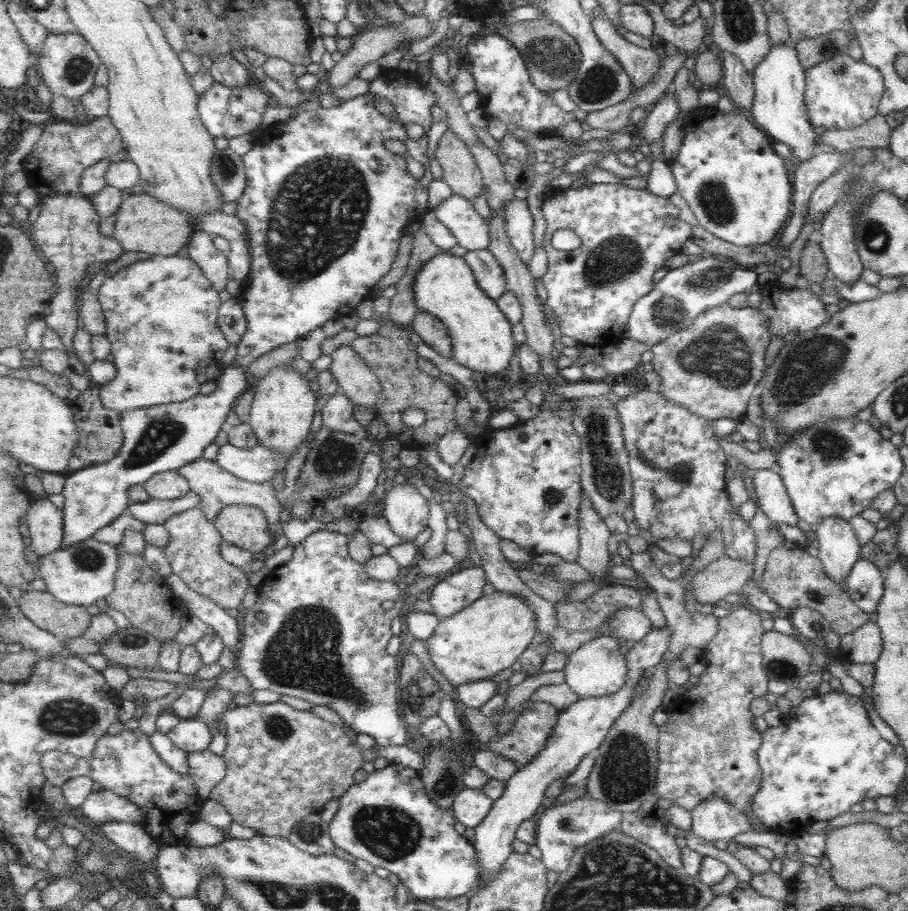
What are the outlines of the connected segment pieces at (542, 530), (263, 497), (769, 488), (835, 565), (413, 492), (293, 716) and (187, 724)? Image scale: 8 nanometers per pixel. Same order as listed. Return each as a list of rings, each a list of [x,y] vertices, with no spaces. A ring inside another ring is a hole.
[[[567,399],[563,402],[561,408],[553,408],[553,406],[541,406],[541,412],[539,416],[535,416],[535,420],[530,422],[517,424],[515,428],[507,428],[507,430],[497,430],[489,429],[482,431],[476,437],[476,452],[474,458],[468,464],[464,470],[464,475],[458,483],[458,487],[467,496],[470,496],[475,501],[478,506],[479,516],[481,520],[493,530],[502,540],[509,540],[509,542],[515,542],[519,546],[525,548],[529,551],[532,556],[537,556],[538,554],[545,554],[546,552],[551,552],[551,554],[557,554],[566,562],[578,562],[580,555],[580,544],[581,536],[579,532],[580,527],[580,510],[582,510],[582,498],[583,490],[582,487],[582,449],[581,440],[575,432],[575,426],[573,426],[573,415],[575,415],[575,409],[577,409],[577,400]]]
[[[199,458],[197,461],[187,464],[183,468],[179,468],[175,474],[187,478],[190,487],[201,497],[201,504],[198,506],[211,521],[215,521],[221,510],[226,506],[235,504],[246,504],[247,506],[255,506],[264,510],[267,520],[274,527],[281,518],[281,510],[283,505],[277,500],[277,491],[273,488],[271,482],[253,483],[247,482],[227,472],[217,464],[216,461],[207,460],[207,458]]]
[[[765,469],[753,472],[753,490],[761,512],[772,522],[797,526],[798,516],[794,513],[781,478],[775,471]]]
[[[826,516],[813,526],[812,531],[815,534],[814,545],[819,550],[816,557],[826,577],[844,584],[860,550],[851,525],[837,516]]]
[[[411,483],[393,485],[383,507],[384,517],[395,534],[417,540],[429,522],[429,502]]]
[[[252,702],[224,712],[228,747],[224,754],[227,763],[225,778],[211,793],[210,798],[227,807],[233,821],[267,836],[288,836],[299,822],[315,813],[322,813],[332,800],[340,800],[355,784],[353,774],[365,764],[358,745],[349,740],[343,727],[327,722],[312,710],[297,710],[285,702]]]
[[[199,718],[180,720],[168,735],[181,750],[191,754],[209,753],[213,732]]]

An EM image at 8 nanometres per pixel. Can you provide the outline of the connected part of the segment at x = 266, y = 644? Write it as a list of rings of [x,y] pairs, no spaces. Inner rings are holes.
[[[327,530],[315,532],[311,534],[311,536],[307,536],[299,546],[294,547],[294,555],[289,562],[269,572],[268,576],[257,588],[258,596],[256,602],[243,613],[244,631],[242,633],[240,648],[236,651],[237,659],[235,664],[241,669],[243,676],[247,678],[247,682],[249,682],[249,686],[251,686],[253,690],[272,690],[279,695],[284,694],[287,696],[294,696],[295,698],[302,698],[312,705],[318,704],[321,706],[328,706],[335,710],[335,712],[338,712],[351,729],[357,733],[372,736],[378,745],[401,746],[407,742],[409,724],[405,724],[405,719],[401,720],[401,712],[399,712],[399,693],[401,691],[400,678],[397,678],[397,674],[400,674],[400,672],[397,672],[397,670],[400,670],[399,664],[397,664],[397,660],[395,660],[393,656],[389,658],[387,646],[389,646],[389,640],[393,638],[391,622],[393,622],[393,618],[399,616],[401,610],[403,610],[403,596],[401,596],[401,592],[399,592],[400,585],[397,584],[397,582],[375,580],[374,577],[366,571],[364,563],[356,561],[354,557],[350,555],[347,538],[348,536],[339,534],[339,532],[328,532]],[[387,600],[392,600],[395,604],[395,608],[383,608],[383,602],[387,602]],[[257,612],[266,614],[265,621],[261,621],[257,618]]]

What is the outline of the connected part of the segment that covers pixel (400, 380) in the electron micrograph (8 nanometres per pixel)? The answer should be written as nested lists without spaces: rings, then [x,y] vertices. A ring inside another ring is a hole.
[[[388,322],[382,323],[381,328],[373,336],[360,336],[350,345],[366,360],[371,370],[379,377],[385,394],[381,395],[377,408],[383,416],[389,437],[399,441],[402,447],[419,449],[419,444],[437,444],[447,433],[457,429],[455,406],[459,397],[453,387],[423,372],[418,365],[418,345],[409,338],[410,328],[401,327]],[[409,407],[417,407],[426,414],[426,421],[418,428],[409,428],[403,422],[403,412]]]

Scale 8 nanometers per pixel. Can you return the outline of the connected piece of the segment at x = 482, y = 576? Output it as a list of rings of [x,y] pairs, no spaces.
[[[481,567],[457,569],[430,591],[433,612],[443,619],[461,612],[484,596],[487,581],[486,572]]]

